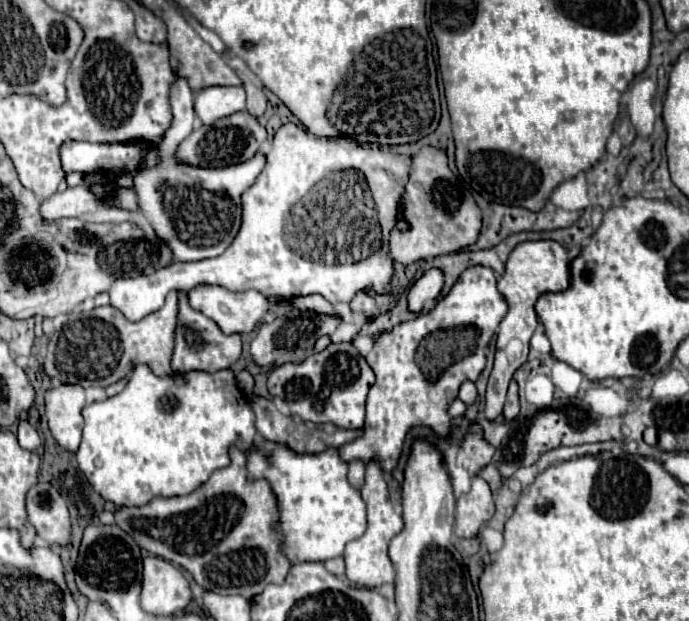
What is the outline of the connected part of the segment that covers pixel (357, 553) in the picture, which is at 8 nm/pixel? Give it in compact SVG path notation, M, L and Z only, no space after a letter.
M370 461L366 465L366 483L362 487L362 499L366 503L366 513L368 513L368 529L364 531L364 535L360 539L354 539L350 543L346 543L346 551L344 551L344 559L346 559L346 577L362 587L368 589L378 589L384 583L394 583L396 571L394 565L388 557L388 543L392 541L394 535L398 535L404 527L402 515L398 515L388 499L388 489L386 489L386 481L384 481L384 473L380 469L380 465L376 461Z

